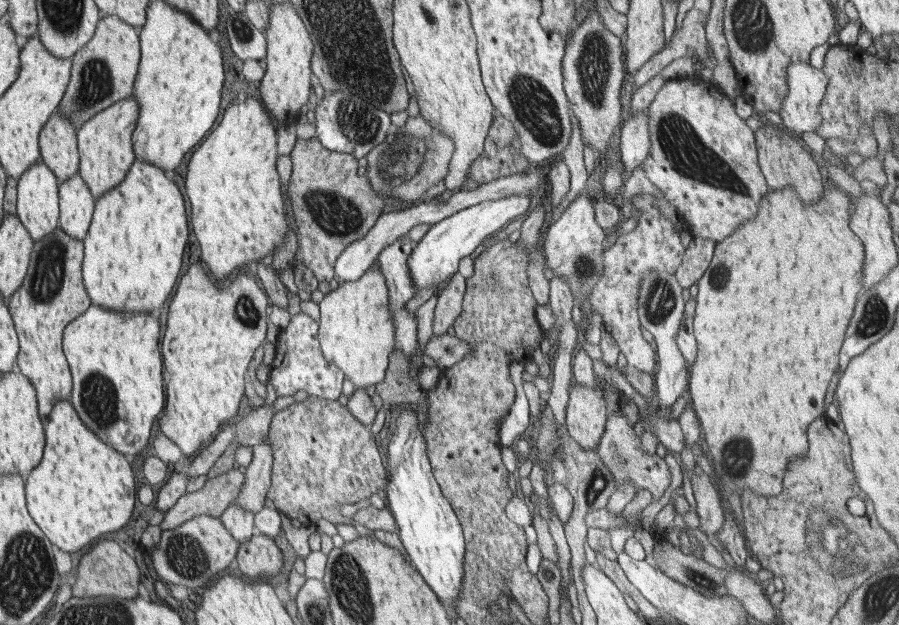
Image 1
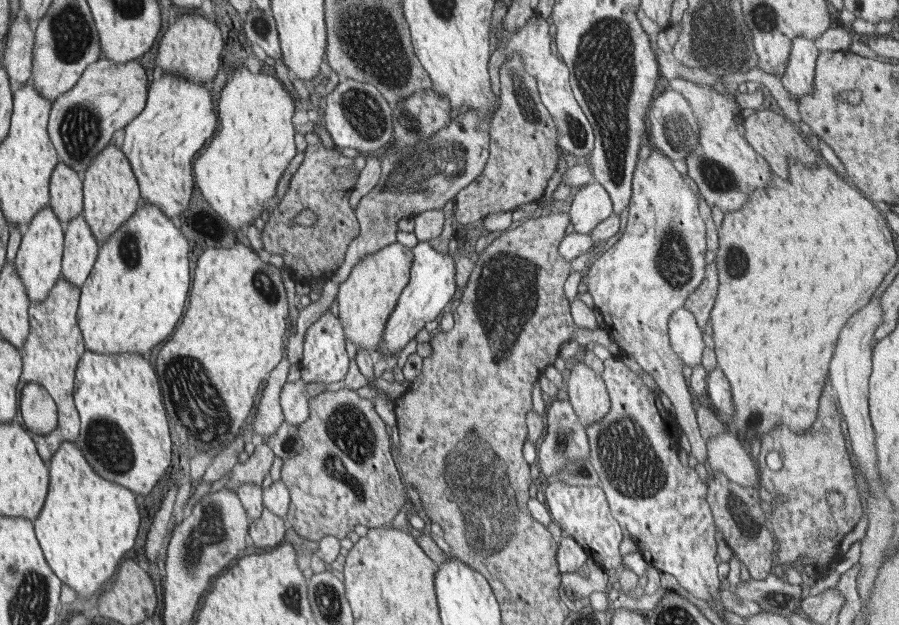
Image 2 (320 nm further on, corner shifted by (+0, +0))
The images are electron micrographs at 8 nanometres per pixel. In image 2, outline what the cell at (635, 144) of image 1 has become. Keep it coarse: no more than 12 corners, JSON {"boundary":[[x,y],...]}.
{"boundary":[[666,88],[647,110],[649,142],[672,160],[699,144],[683,94]]}

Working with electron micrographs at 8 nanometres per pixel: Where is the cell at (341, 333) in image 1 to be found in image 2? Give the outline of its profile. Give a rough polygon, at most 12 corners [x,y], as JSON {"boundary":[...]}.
{"boundary":[[398,241],[366,255],[339,284],[344,338],[377,355],[410,280]]}

